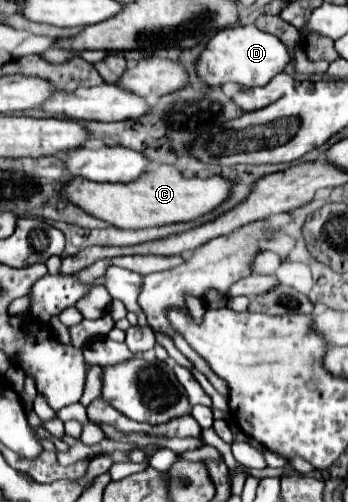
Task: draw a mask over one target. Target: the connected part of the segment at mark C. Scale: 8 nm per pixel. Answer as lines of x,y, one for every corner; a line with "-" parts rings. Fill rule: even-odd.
157,166
149,176
141,176
141,180
135,180
133,184
111,184
111,182
93,182
87,178
75,178
69,182
69,198
79,206
85,208
91,216
99,216
99,220
105,220
113,224
115,228
123,230
135,230
135,228
153,228
153,226
167,226
175,222
191,222
197,220
215,208
219,208
223,202
229,200
233,192
233,180
223,176
211,176
211,178
185,178
177,168
173,166

